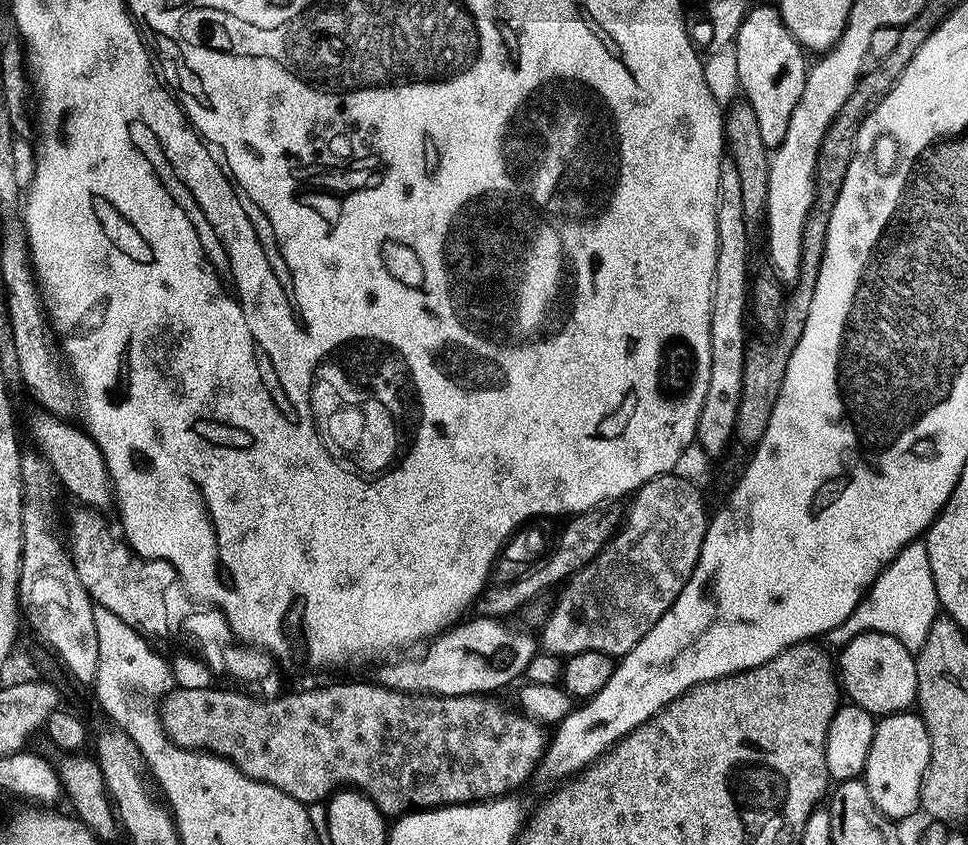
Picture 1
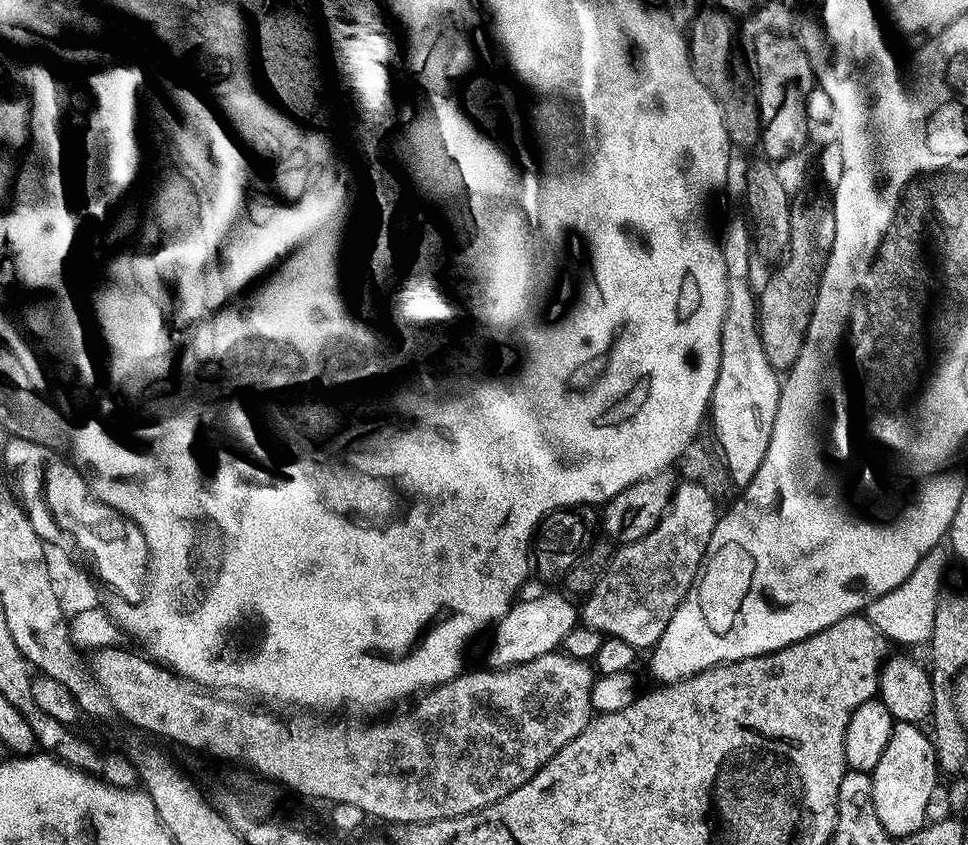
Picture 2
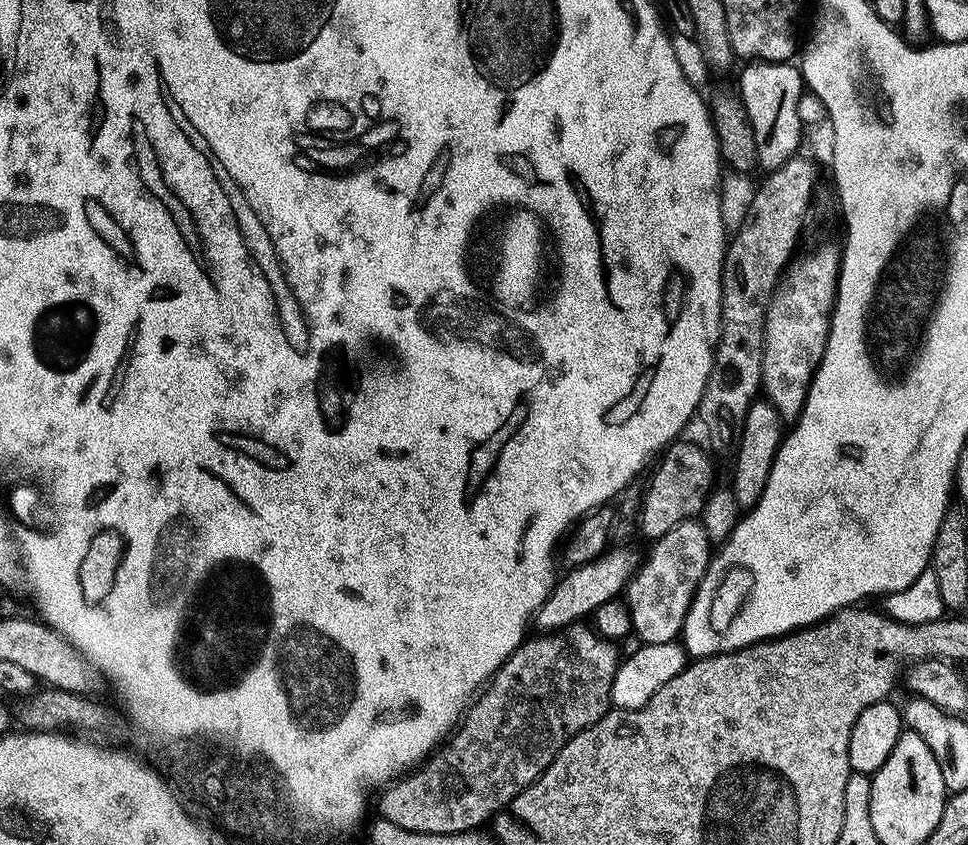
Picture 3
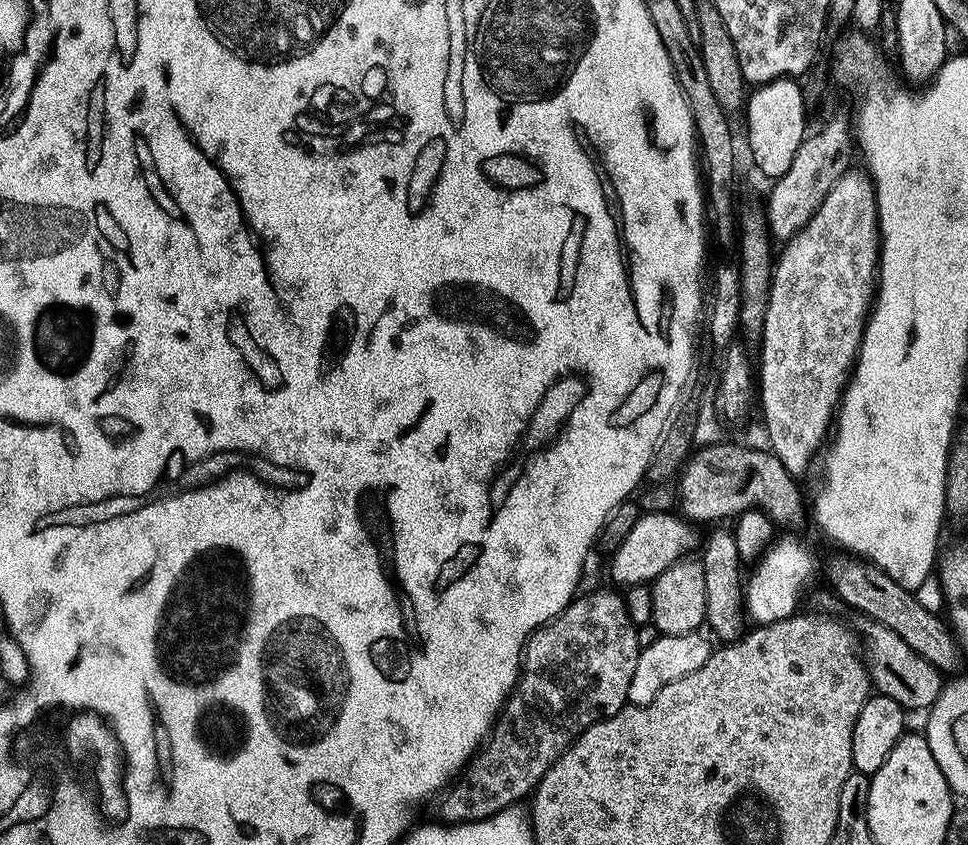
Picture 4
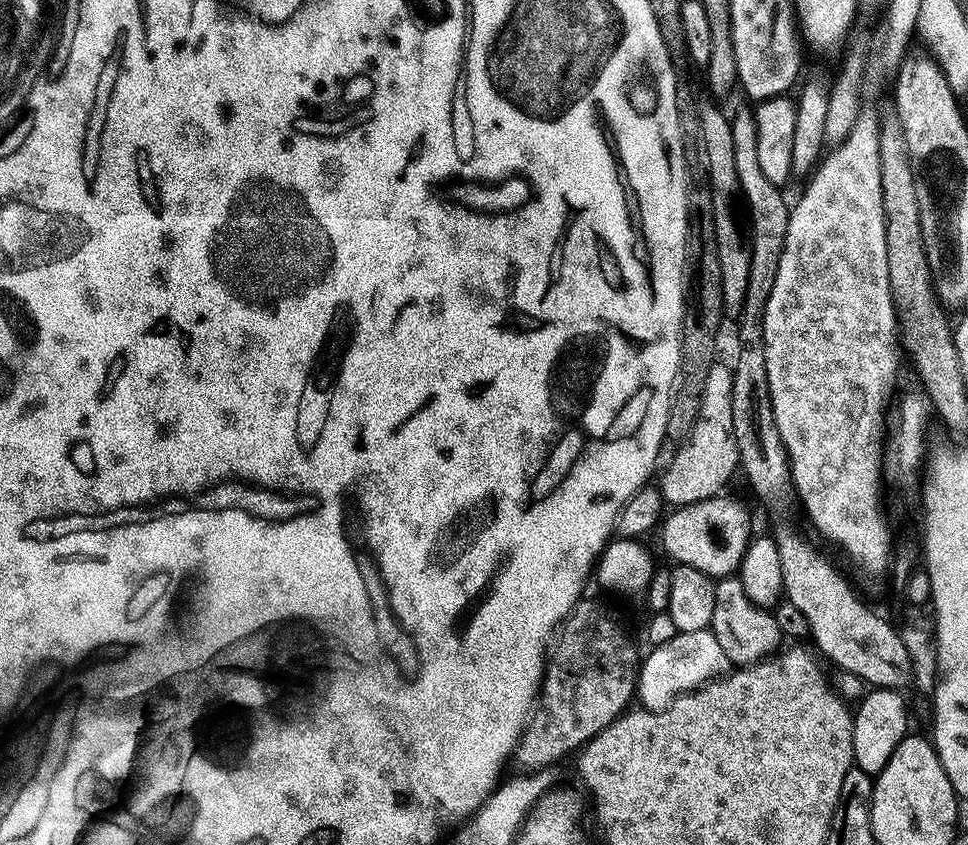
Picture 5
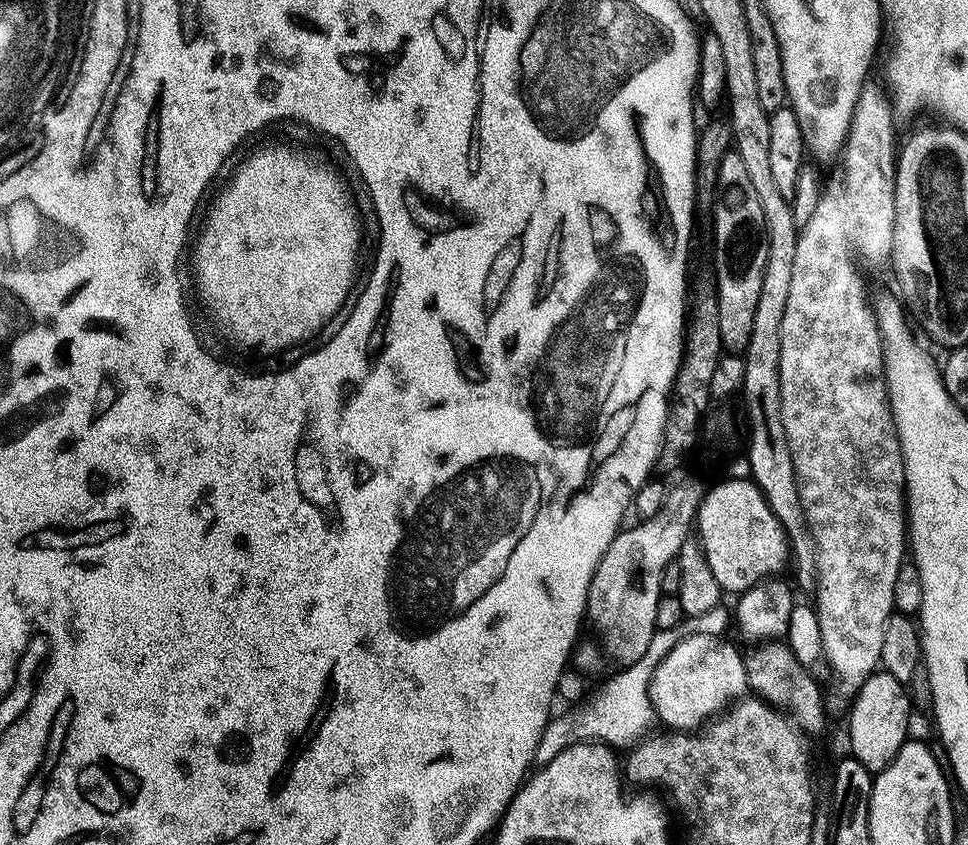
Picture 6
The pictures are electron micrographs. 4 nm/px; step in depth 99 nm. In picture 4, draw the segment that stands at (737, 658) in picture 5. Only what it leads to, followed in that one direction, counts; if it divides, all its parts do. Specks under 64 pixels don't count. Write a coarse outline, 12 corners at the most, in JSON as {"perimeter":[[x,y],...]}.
{"perimeter":[[735,533],[705,535],[705,623],[721,643],[746,624]]}

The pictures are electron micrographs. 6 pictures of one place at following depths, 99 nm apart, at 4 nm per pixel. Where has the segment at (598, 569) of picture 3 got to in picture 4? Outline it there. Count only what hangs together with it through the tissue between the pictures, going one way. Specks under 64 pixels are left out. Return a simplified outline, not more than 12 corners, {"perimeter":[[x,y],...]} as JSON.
{"perimeter":[[645,511],[616,545],[613,582],[647,585],[702,536],[671,511]]}

